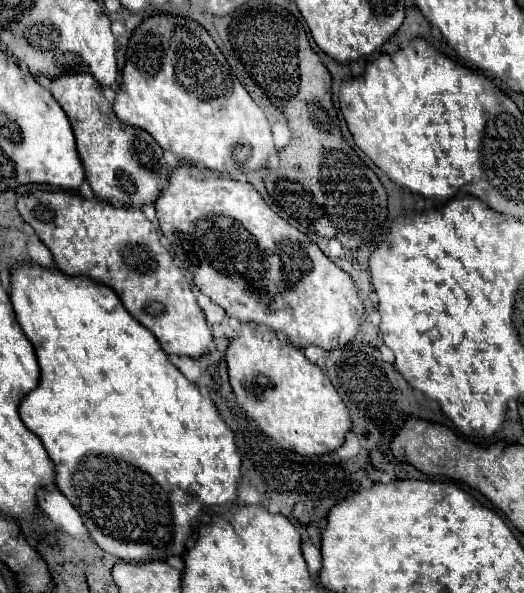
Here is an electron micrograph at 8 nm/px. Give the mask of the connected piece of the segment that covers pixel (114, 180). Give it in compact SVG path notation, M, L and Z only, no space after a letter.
M77 72L57 76L49 84L49 92L61 104L73 126L77 154L95 196L129 208L141 208L145 202L155 202L161 194L161 184L167 180L167 162L161 146L145 130L123 124L113 114L101 84L91 74Z

